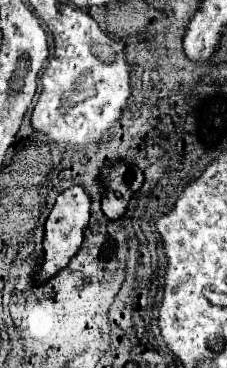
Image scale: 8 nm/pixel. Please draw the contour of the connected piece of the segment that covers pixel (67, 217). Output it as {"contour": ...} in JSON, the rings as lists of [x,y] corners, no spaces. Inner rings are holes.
{"contour":[[[80,186],[68,188],[58,196],[58,200],[56,200],[52,212],[50,212],[50,218],[44,224],[44,244],[42,244],[44,260],[40,262],[40,268],[34,274],[36,286],[46,284],[62,268],[68,266],[70,258],[78,252],[78,248],[80,248],[82,240],[84,240],[84,230],[88,226],[88,218],[90,218],[90,198],[86,196],[86,192]]]}

